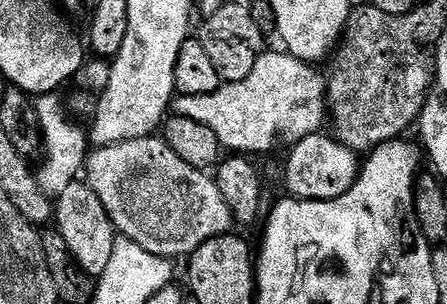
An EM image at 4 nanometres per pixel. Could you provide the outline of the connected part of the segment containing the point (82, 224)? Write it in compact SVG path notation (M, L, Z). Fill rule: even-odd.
M77 181L66 185L66 189L55 196L54 227L59 231L62 241L66 241L66 249L70 249L78 267L93 277L106 273L106 265L114 253L118 232L112 226L102 201L98 201L98 193L94 193L87 182Z

